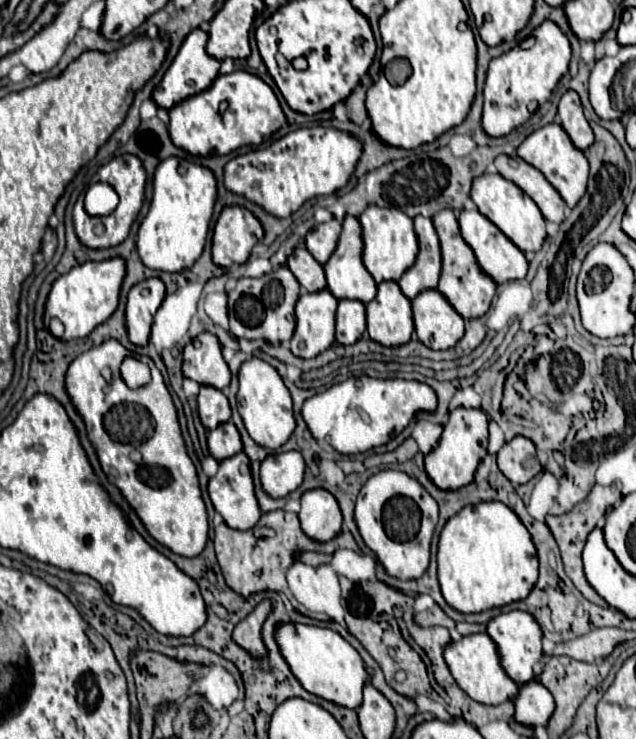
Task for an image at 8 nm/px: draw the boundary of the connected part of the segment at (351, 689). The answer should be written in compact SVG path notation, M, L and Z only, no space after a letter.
M291 622L279 624L275 630L275 638L291 672L307 692L337 706L345 706L351 710L359 708L359 702L363 702L363 686L367 684L369 674L365 670L363 658L347 640L343 640L329 628Z

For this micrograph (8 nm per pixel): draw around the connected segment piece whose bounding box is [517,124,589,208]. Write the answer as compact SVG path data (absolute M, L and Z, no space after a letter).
M547 124L533 134L529 134L523 144L517 148L517 156L523 158L527 164L535 166L561 194L565 204L569 208L575 208L575 204L581 200L581 196L587 190L587 178L589 178L589 162L581 150L577 150L567 136L567 132L559 124Z

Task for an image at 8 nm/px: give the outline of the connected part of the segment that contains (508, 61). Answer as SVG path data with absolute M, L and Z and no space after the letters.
M543 22L537 30L533 30L535 44L529 50L521 50L519 46L493 58L489 62L489 72L485 80L485 106L483 106L483 130L491 138L501 138L513 132L517 126L529 120L529 102L543 104L561 76L567 72L571 60L569 40L563 36L557 24Z

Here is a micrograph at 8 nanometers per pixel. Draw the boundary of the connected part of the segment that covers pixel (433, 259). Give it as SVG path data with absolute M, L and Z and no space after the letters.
M415 216L413 220L419 238L419 256L399 280L399 288L409 300L413 300L423 290L437 288L441 276L441 248L433 222L425 216Z

